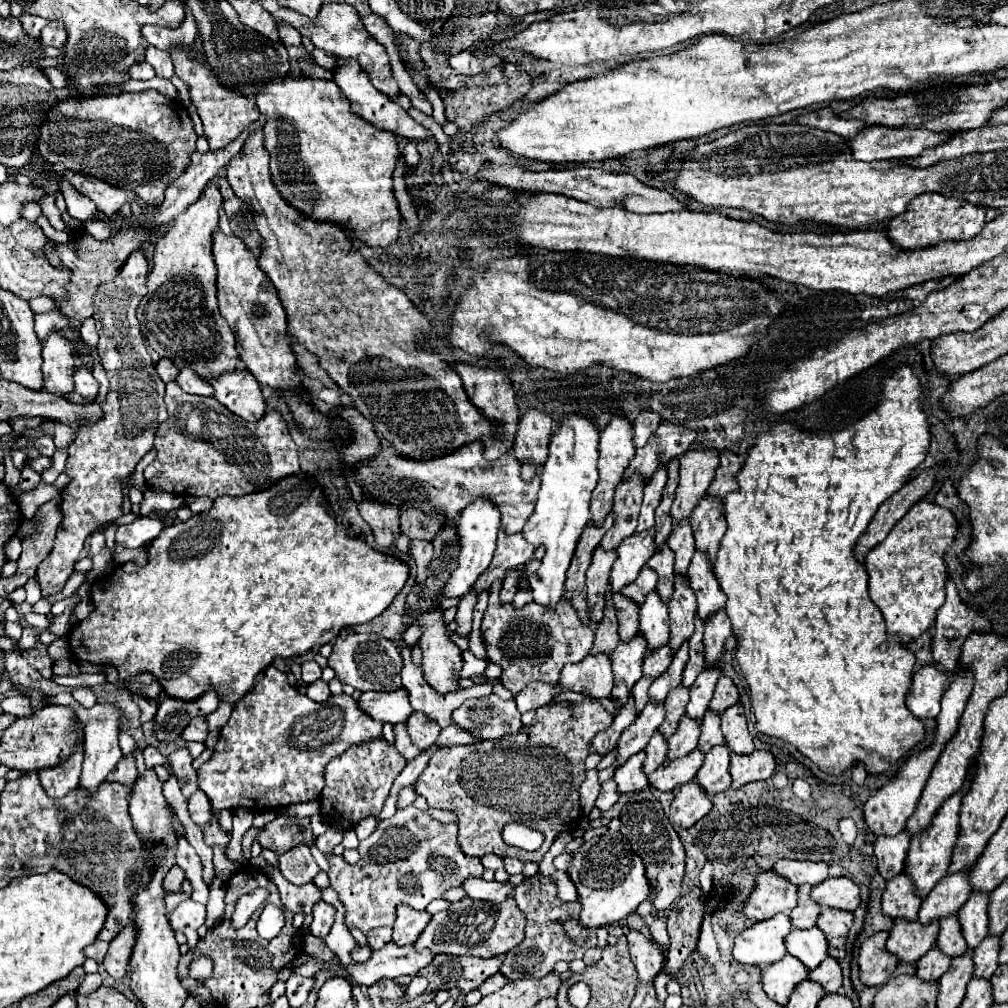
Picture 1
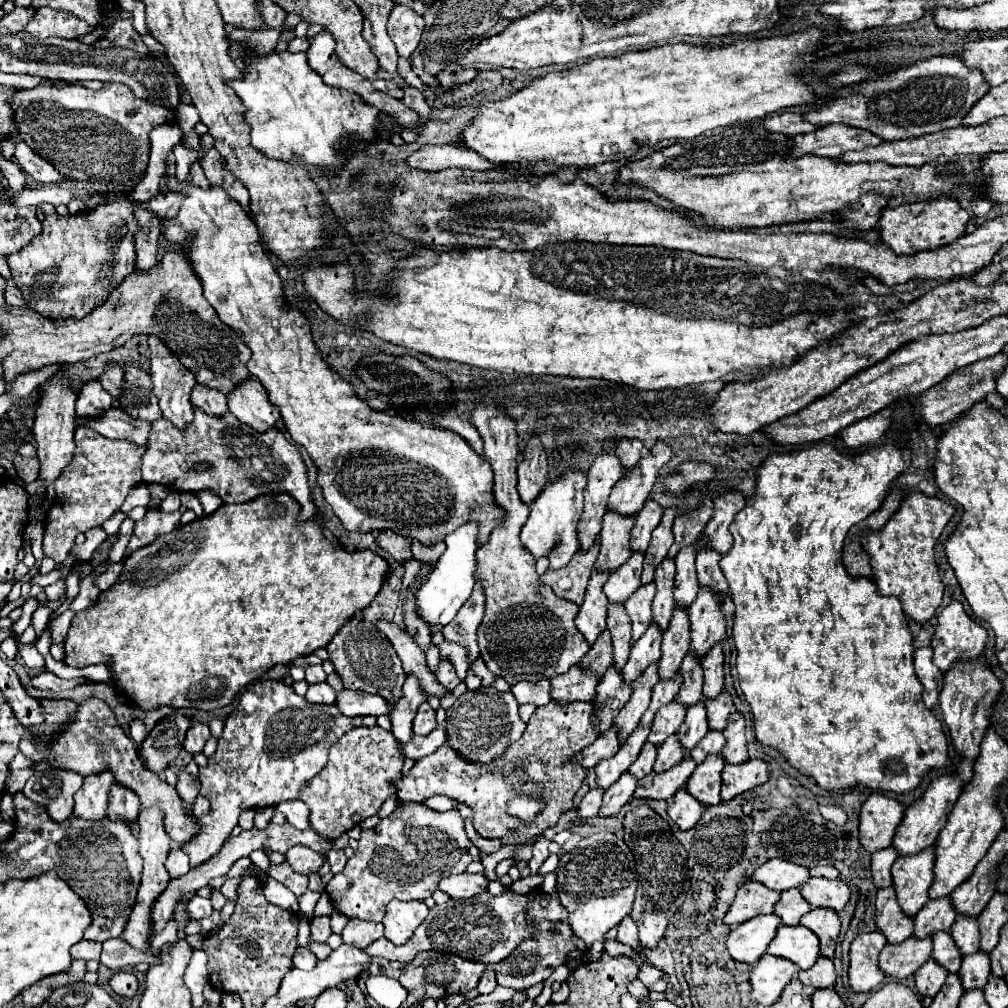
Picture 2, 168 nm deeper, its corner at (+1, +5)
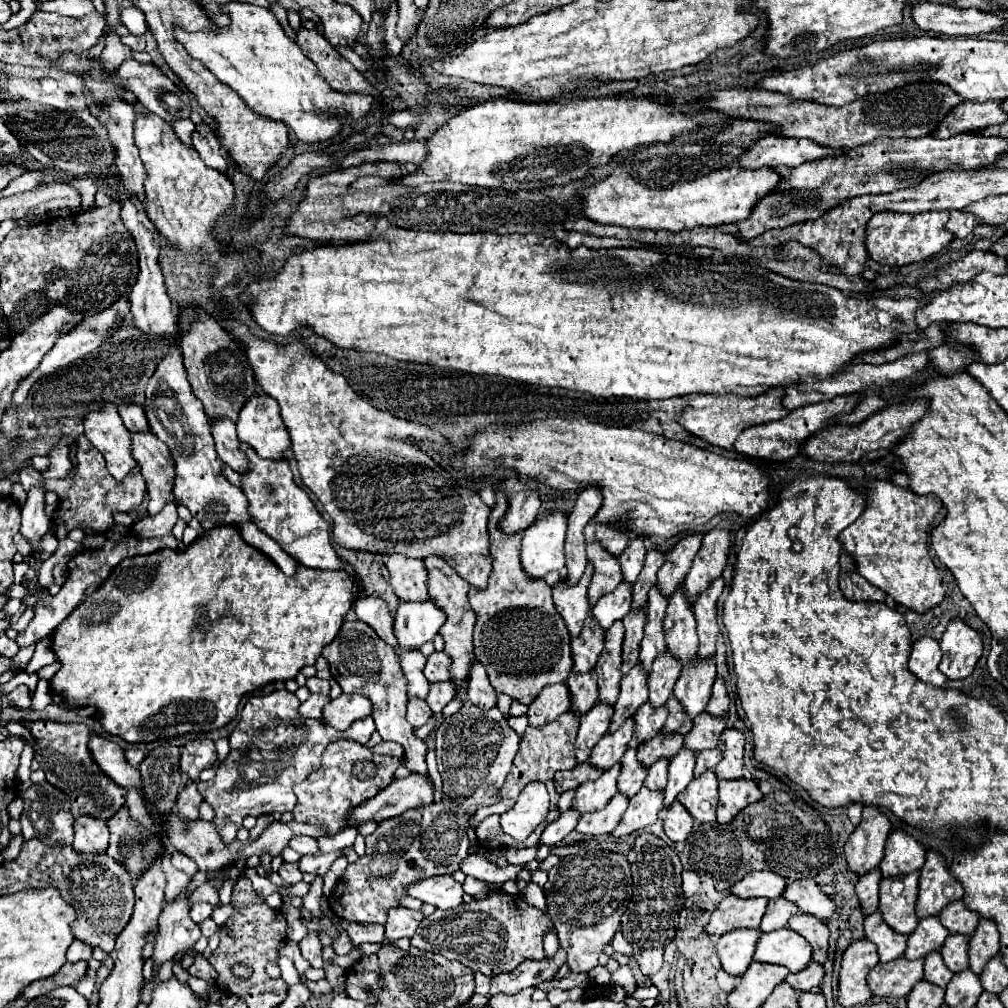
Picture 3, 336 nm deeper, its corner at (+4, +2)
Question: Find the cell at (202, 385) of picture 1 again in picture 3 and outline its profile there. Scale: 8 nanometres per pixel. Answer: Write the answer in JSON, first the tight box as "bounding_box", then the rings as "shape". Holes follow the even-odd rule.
{"bounding_box":[211,418,249,474],"shape":[[[221,418],[221,422],[217,422],[217,426],[211,426],[211,434],[215,440],[215,448],[219,458],[233,468],[235,472],[243,474],[249,468],[249,458],[239,450],[241,442],[237,438],[235,432],[235,424],[233,422],[225,422],[225,418]]]}

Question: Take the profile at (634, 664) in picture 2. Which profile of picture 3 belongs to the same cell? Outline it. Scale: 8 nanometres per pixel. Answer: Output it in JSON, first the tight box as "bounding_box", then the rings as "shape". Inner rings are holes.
{"bounding_box":[607,664,647,732],"shape":[[[641,664],[633,666],[633,670],[621,680],[621,692],[613,706],[615,714],[611,718],[611,726],[607,732],[613,732],[623,726],[623,722],[647,702],[647,674],[641,670]]]}

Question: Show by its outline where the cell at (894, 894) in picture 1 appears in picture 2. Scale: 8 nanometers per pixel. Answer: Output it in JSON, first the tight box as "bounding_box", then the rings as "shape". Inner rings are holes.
{"bounding_box":[876,887,914,943],"shape":[[[886,887],[886,889],[878,891],[876,925],[890,943],[900,943],[900,941],[908,939],[914,931],[912,917],[900,909],[894,887]]]}

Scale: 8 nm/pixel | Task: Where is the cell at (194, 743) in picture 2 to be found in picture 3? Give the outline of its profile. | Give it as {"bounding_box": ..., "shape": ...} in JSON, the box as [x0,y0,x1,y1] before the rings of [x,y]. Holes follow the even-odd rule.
{"bounding_box":[179,740,217,780],"shape":[[[193,740],[193,742],[187,742],[187,746],[183,746],[179,768],[191,780],[197,780],[201,770],[211,768],[215,760],[217,760],[217,750],[213,740]]]}

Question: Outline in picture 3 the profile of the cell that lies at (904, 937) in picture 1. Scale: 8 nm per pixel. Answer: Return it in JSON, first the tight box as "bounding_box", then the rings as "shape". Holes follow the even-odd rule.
{"bounding_box":[867,956,923,998],"shape":[[[903,956],[887,964],[877,964],[867,976],[873,996],[879,998],[905,998],[921,980],[923,960],[907,960]]]}

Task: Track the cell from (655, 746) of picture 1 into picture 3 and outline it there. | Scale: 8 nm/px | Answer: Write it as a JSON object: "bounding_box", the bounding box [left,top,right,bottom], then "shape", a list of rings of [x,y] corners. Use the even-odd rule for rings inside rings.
{"bounding_box":[617,748,647,798],"shape":[[[629,748],[625,752],[625,756],[621,758],[621,774],[617,778],[619,792],[627,798],[635,796],[641,790],[645,774],[647,774],[647,770],[637,762],[635,754],[637,754],[637,750],[633,750],[633,748]]]}

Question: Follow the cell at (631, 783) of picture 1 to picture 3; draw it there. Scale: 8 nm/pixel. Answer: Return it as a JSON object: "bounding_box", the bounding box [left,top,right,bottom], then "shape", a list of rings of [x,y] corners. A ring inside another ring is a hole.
{"bounding_box":[575,794,627,836],"shape":[[[621,794],[613,796],[613,802],[605,806],[605,810],[599,810],[597,814],[585,814],[585,818],[579,818],[575,830],[581,834],[589,836],[601,836],[601,834],[611,834],[617,824],[621,822],[623,812],[627,810],[627,798]]]}

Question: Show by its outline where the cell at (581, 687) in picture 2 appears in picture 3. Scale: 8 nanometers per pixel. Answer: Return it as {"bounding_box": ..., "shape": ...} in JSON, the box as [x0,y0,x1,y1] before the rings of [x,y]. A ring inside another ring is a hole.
{"bounding_box":[527,684,571,726],"shape":[[[565,684],[545,686],[545,690],[541,690],[541,694],[537,694],[537,698],[529,704],[527,710],[529,726],[543,726],[561,716],[563,712],[569,712],[569,708],[571,708],[571,698],[569,698],[569,688]]]}

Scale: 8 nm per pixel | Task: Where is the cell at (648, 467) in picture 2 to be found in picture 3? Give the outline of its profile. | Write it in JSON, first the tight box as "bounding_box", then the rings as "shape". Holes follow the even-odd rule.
{"bounding_box":[585,522,629,556],"shape":[[[589,522],[587,528],[585,528],[585,544],[591,544],[591,542],[599,542],[609,554],[613,556],[619,556],[629,538],[625,538],[625,532],[617,526],[597,526],[597,522]]]}

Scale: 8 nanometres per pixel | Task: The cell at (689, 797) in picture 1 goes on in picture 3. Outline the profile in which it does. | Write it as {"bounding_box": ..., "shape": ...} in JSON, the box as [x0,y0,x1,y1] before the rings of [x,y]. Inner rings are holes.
{"bounding_box":[663,802,693,844],"shape":[[[673,802],[673,806],[667,810],[663,824],[665,824],[665,834],[675,844],[683,842],[693,830],[693,818],[689,818],[689,812],[679,802]]]}

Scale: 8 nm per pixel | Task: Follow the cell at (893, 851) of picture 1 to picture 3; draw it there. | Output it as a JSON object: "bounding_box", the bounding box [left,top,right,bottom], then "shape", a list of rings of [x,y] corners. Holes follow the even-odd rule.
{"bounding_box":[855,868,881,918],"shape":[[[875,868],[869,874],[861,876],[859,882],[855,884],[855,894],[859,898],[859,904],[861,904],[861,910],[863,910],[865,918],[877,910],[877,904],[879,904],[879,882],[881,882],[881,872]]]}

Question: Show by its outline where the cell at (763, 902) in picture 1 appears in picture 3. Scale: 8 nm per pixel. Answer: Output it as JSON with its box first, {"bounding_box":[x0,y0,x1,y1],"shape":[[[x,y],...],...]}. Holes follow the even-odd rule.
{"bounding_box":[705,896,767,936],"shape":[[[725,896],[711,914],[705,932],[709,936],[721,936],[737,928],[759,928],[765,908],[767,908],[767,898],[739,900],[733,896]]]}

